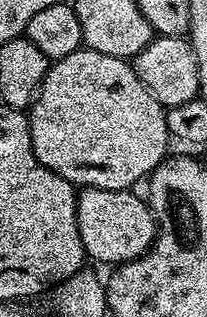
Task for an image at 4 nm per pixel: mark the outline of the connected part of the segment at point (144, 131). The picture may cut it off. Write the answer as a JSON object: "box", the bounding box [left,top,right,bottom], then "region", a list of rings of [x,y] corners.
{"box":[27,46,171,190],"region":[[[84,46],[76,48],[74,52],[67,54],[67,58],[59,58],[50,63],[47,74],[41,83],[41,89],[38,90],[33,103],[27,109],[31,144],[35,150],[35,158],[39,158],[39,162],[43,162],[43,166],[47,166],[49,170],[55,170],[55,174],[67,178],[67,182],[81,188],[98,188],[99,190],[132,189],[137,186],[133,184],[139,183],[140,180],[142,183],[149,173],[155,171],[170,151],[168,148],[169,144],[171,145],[171,137],[167,130],[166,111],[166,108],[155,98],[155,94],[151,94],[151,90],[147,90],[147,86],[143,86],[143,82],[139,82],[139,74],[135,74],[132,63],[128,59],[112,56],[111,54],[99,54],[95,50]]]}

